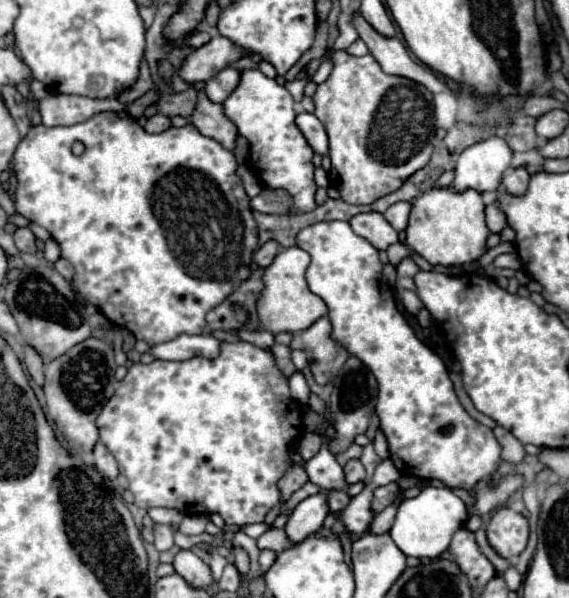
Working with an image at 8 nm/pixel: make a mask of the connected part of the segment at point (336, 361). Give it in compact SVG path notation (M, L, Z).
M322 316L308 330L296 334L290 344L296 350L312 352L312 372L318 384L330 382L350 356L346 348L342 348L342 344L330 336L330 332L330 318Z

